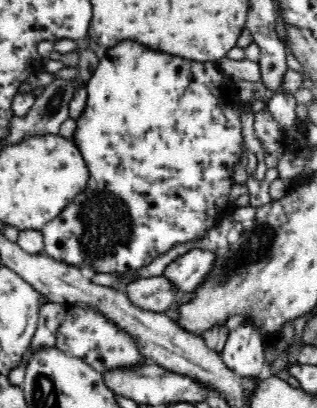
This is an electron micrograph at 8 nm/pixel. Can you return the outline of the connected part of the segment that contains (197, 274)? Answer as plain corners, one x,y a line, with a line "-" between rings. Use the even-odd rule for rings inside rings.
194,248
179,256
166,266
162,274
165,278
169,279
169,283
173,284
173,286
179,290
177,299
179,299
181,294
188,294
189,291
193,291
193,288
201,283
202,279
206,276
206,273
212,268
216,255
217,253
215,254
213,251
207,249

